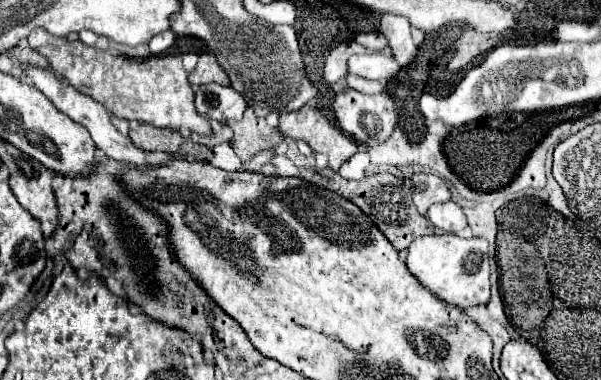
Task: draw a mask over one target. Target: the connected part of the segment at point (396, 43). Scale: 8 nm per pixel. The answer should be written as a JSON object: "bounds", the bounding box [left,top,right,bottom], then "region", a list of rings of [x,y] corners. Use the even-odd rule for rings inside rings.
{"bounds":[380,17,416,67],"region":[[[382,17],[380,31],[388,39],[392,57],[398,61],[398,65],[400,67],[410,65],[416,57],[416,45],[410,35],[408,19],[406,17]]]}

